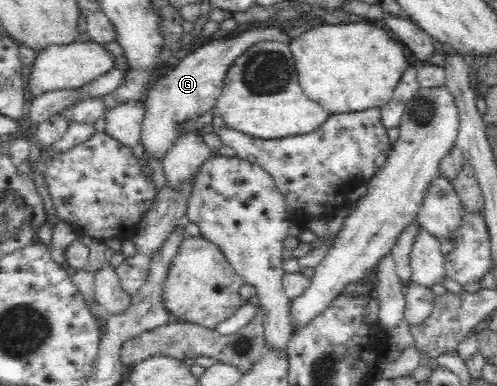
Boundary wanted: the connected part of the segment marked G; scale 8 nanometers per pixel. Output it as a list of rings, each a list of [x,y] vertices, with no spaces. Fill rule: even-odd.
[[[280,25],[271,28],[253,28],[237,34],[235,38],[211,40],[211,42],[205,40],[194,45],[193,50],[185,58],[178,60],[163,78],[159,78],[148,88],[147,96],[143,100],[146,111],[140,132],[140,143],[146,150],[146,156],[161,160],[181,134],[180,124],[214,109],[216,100],[224,88],[227,72],[239,56],[243,56],[247,50],[255,46],[262,45],[263,42],[290,45],[293,40],[285,34],[285,31]]]

